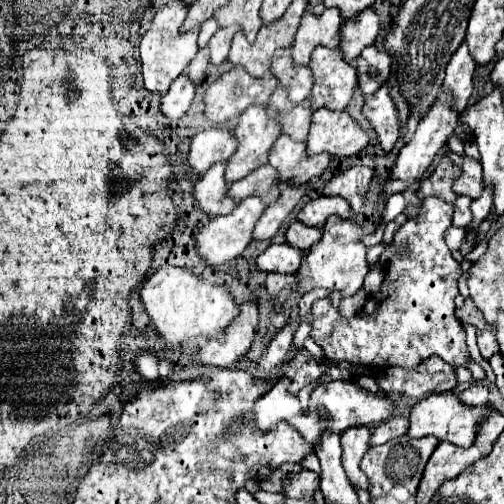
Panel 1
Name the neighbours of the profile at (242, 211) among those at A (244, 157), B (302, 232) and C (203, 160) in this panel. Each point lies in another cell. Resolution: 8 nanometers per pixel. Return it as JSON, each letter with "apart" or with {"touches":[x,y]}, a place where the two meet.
{"A":"apart","B":"apart","C":"apart"}

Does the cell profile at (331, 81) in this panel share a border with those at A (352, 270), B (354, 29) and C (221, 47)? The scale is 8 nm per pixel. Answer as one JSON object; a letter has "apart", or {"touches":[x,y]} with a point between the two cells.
{"A":"apart","B":{"touches":[343,58]},"C":"apart"}

